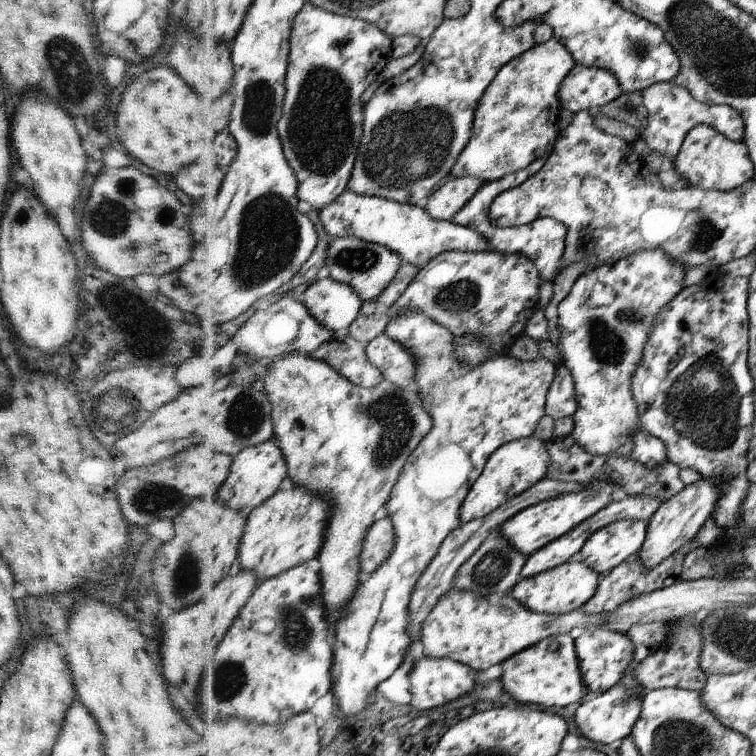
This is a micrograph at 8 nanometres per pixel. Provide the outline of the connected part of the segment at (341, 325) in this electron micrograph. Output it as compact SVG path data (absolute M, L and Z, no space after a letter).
M332 277L316 280L304 297L310 313L336 333L352 327L360 318L365 301L352 284Z

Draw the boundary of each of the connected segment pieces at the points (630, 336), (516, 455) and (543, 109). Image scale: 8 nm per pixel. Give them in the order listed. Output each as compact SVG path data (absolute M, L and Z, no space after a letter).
M660 248L640 250L620 262L588 268L556 308L562 366L575 380L579 401L571 436L589 454L621 462L631 457L634 434L642 427L631 391L632 376L656 316L683 291L685 273L686 269L670 262Z
M533 435L508 442L499 450L492 452L491 459L484 466L483 475L476 480L475 484L472 484L468 490L467 499L463 501L460 508L460 524L471 523L472 520L484 518L490 512L495 512L496 508L502 504L506 504L514 496L528 491L528 488L547 477L550 456L548 456L548 449L544 444L544 441L538 440Z
M556 38L535 44L511 63L504 64L479 104L474 135L456 160L452 175L474 176L483 183L491 182L524 170L546 152L550 154L560 132L559 90L574 68L575 60L567 46Z

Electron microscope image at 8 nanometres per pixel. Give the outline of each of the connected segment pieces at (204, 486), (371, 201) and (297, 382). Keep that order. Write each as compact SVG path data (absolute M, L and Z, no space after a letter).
M190 447L153 466L126 470L115 487L120 512L128 520L128 524L143 529L156 520L174 520L192 500L217 497L231 474L234 460L227 453Z
M352 190L344 192L319 214L330 237L358 236L367 242L390 248L400 254L405 264L416 264L421 269L425 269L444 252L486 252L490 248L488 238L478 230L455 224L454 220L436 220L426 207L400 203L382 196L363 196Z
M292 352L269 364L270 372L264 378L266 393L273 405L276 438L286 454L293 482L306 486L316 494L334 500L328 540L319 556L324 580L324 602L330 620L344 618L344 610L352 602L362 582L362 552L376 516L387 507L408 460L434 429L434 418L424 406L417 387L408 390L384 381L378 388L359 387L342 376L326 360L314 358L312 353Z

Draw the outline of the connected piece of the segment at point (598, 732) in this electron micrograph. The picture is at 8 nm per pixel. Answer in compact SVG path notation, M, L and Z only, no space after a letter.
M622 680L615 687L610 688L602 695L591 696L581 705L577 706L574 720L580 736L584 736L598 744L612 744L616 740L623 740L632 732L643 710L643 698L646 689L636 692L632 688L624 688Z

